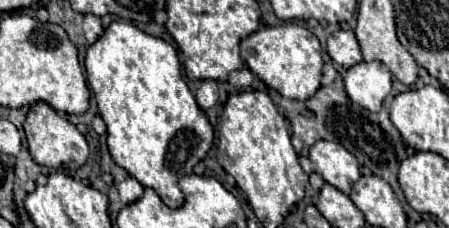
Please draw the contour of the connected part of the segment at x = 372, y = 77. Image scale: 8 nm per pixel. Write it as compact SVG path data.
M360 62L358 66L348 68L344 86L352 102L370 112L380 112L382 102L392 88L392 74L382 62Z

